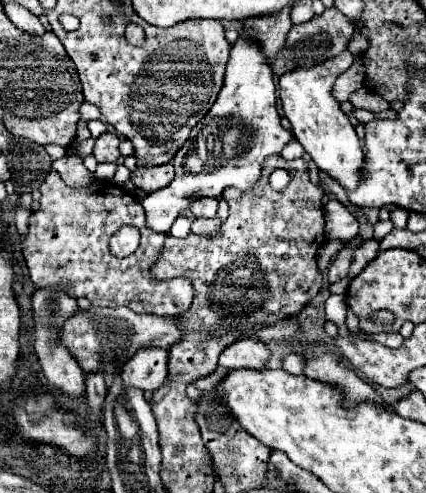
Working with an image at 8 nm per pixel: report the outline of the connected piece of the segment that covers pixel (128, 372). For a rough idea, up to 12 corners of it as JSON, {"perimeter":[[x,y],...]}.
{"perimeter":[[141,349],[121,367],[125,387],[157,391],[165,349]]}

